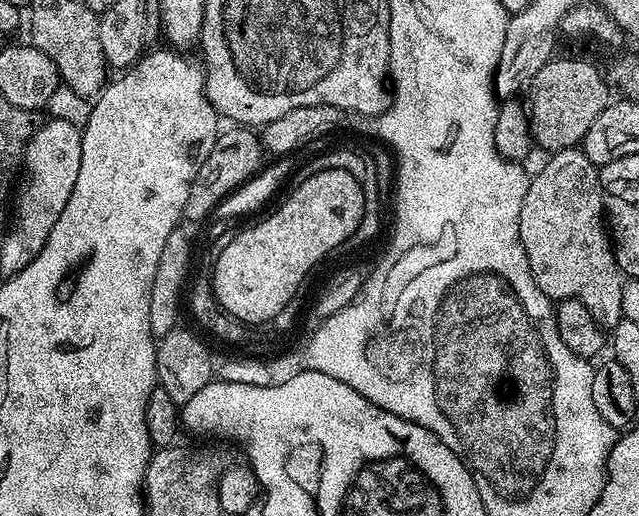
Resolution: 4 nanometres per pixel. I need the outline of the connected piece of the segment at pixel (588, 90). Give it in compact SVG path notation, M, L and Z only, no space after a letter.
M549 60L547 66L535 74L527 92L536 147L546 148L549 154L578 147L584 141L587 130L591 130L591 122L595 122L595 118L599 118L599 114L603 114L605 107L611 103L607 80L606 84L600 70L589 60Z

